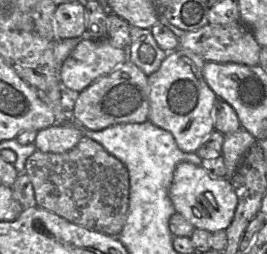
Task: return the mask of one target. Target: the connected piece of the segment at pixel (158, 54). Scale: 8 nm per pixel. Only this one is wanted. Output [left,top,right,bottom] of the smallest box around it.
[126,26,167,76]

